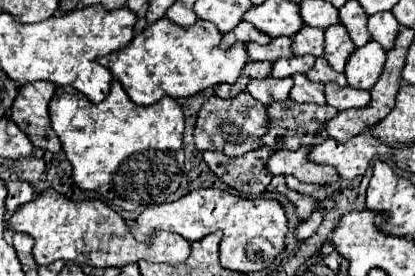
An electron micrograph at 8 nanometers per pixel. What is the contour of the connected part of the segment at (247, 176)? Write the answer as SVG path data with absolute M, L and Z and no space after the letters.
M258 148L240 158L230 158L222 152L212 152L212 150L202 152L204 162L224 184L252 196L260 196L272 180L272 176L264 172L270 154L272 150L268 148Z

